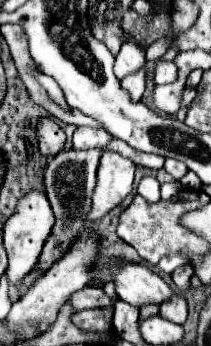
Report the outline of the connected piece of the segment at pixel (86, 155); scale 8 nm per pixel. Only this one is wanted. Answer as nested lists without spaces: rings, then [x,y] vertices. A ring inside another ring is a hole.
[[[70,148],[70,150],[62,150],[60,154],[56,154],[48,162],[48,166],[44,170],[44,188],[46,188],[46,196],[48,196],[48,200],[52,204],[56,222],[54,222],[52,234],[48,236],[48,240],[44,244],[44,250],[42,250],[40,258],[38,258],[38,264],[34,266],[34,272],[30,272],[30,276],[26,276],[26,280],[22,280],[22,288],[18,288],[20,294],[24,294],[26,288],[30,288],[30,284],[34,284],[34,280],[42,278],[42,274],[66,254],[66,250],[70,248],[72,240],[84,228],[86,214],[92,208],[90,196],[94,192],[96,170],[98,170],[100,156],[102,156],[100,148],[92,148],[92,150],[72,150]]]

